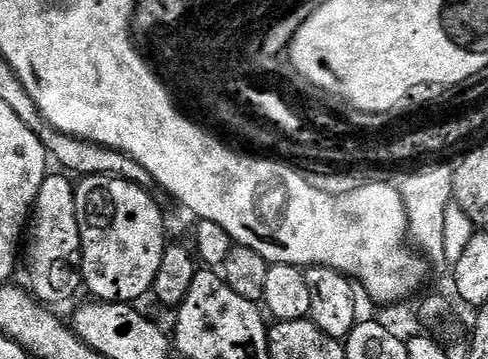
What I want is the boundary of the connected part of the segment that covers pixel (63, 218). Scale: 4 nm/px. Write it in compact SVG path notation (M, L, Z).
M59 173L46 174L25 237L25 254L29 257L32 271L32 294L51 307L59 307L59 304L71 300L83 285L80 259L82 237L74 199L76 186L68 174Z

